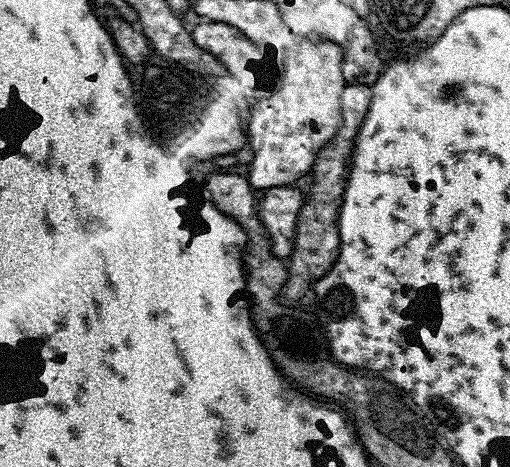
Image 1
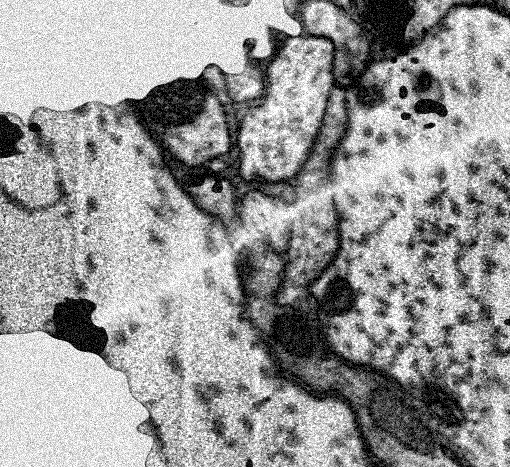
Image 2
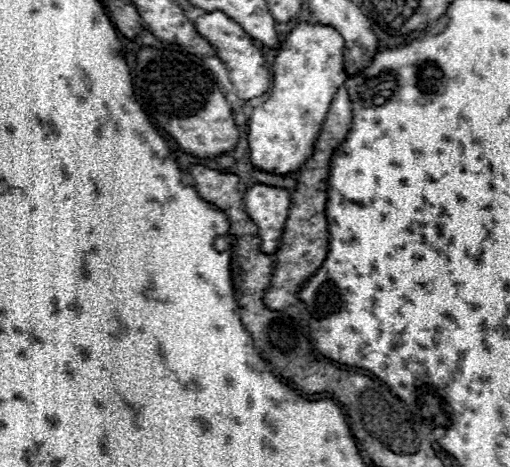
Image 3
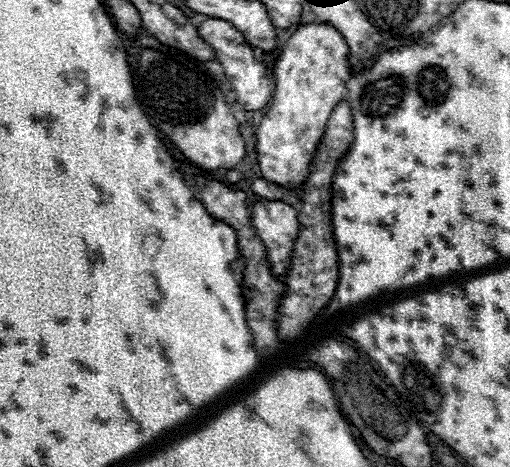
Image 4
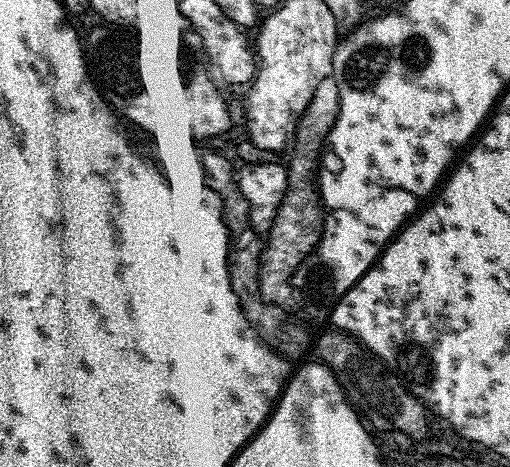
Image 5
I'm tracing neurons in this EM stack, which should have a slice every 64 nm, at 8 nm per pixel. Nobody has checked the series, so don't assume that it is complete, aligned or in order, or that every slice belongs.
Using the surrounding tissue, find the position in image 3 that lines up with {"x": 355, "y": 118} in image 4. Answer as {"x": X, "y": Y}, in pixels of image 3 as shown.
{"x": 350, "y": 108}

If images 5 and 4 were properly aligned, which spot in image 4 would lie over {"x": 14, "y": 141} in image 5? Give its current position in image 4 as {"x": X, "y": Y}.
{"x": 51, "y": 149}

